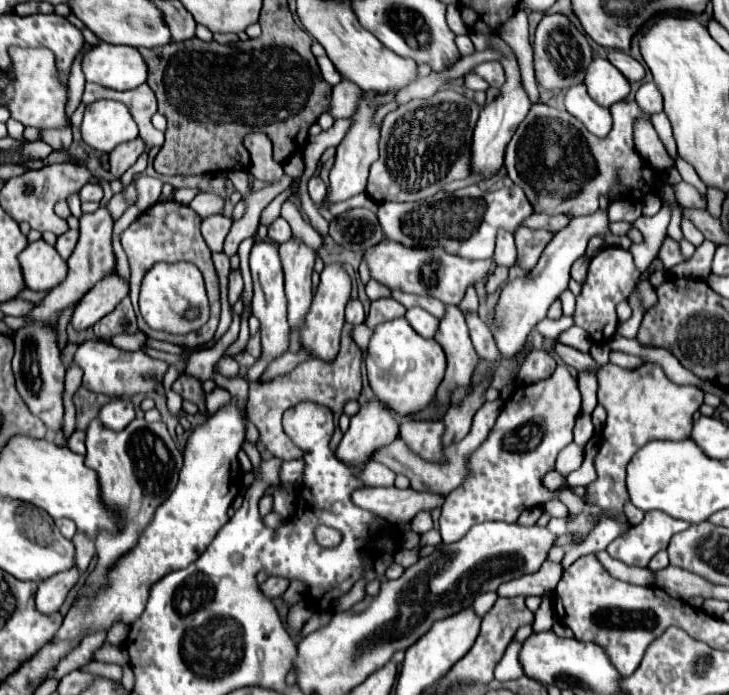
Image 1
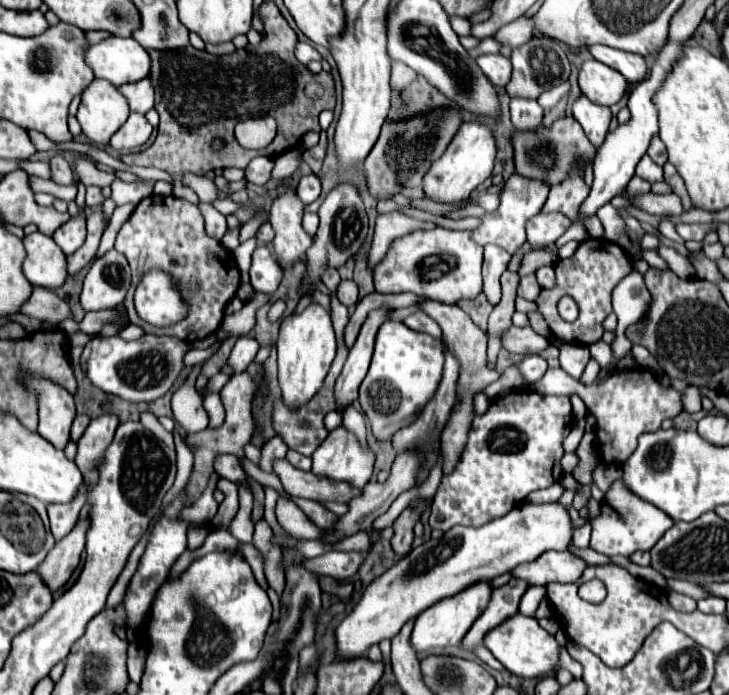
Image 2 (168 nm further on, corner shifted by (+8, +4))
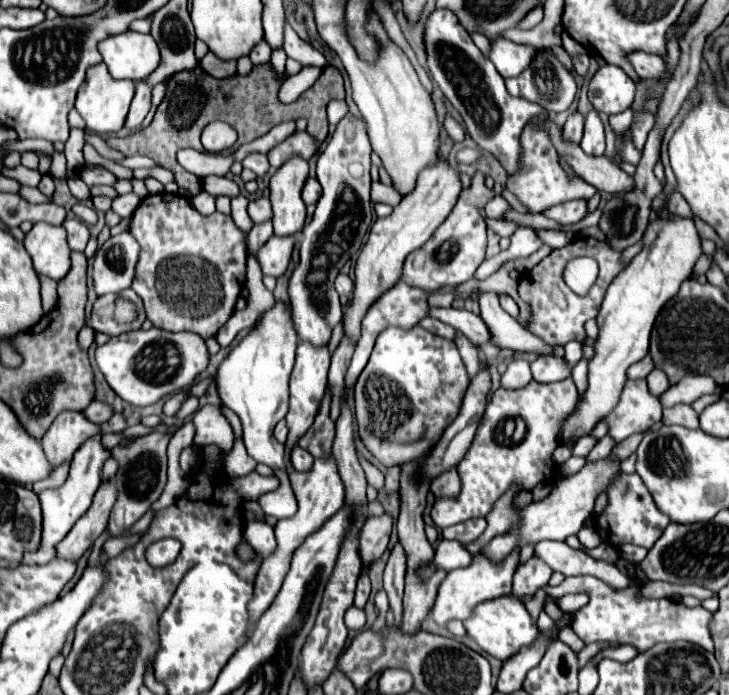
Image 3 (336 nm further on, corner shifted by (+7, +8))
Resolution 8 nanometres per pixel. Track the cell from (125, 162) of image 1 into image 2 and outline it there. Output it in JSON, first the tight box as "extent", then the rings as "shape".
{"extent":[110,112,152,150],"shape":[[[130,112],[124,126],[112,136],[110,146],[116,150],[134,150],[140,148],[152,134],[152,126],[140,112]]]}

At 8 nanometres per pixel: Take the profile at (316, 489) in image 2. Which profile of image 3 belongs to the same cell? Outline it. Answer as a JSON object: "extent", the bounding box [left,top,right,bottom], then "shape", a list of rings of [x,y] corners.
{"extent":[217,304,297,472],"shape":[[[275,304],[271,310],[263,314],[263,320],[237,344],[233,346],[231,354],[223,360],[223,364],[217,370],[217,390],[221,396],[223,406],[231,408],[243,424],[243,442],[249,456],[253,456],[257,462],[267,464],[271,468],[279,468],[283,472],[289,472],[287,462],[285,462],[285,446],[279,444],[273,436],[273,428],[279,420],[285,418],[287,414],[287,402],[289,402],[289,374],[295,364],[295,348],[297,348],[297,334],[293,330],[291,314],[283,304]]]}

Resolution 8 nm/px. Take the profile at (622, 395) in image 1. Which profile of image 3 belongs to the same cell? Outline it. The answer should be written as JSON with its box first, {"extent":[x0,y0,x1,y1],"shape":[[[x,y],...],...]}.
{"extent":[603,380,661,442],"shape":[[[627,380],[617,406],[603,418],[609,426],[609,436],[621,442],[637,432],[651,430],[661,422],[661,400],[653,396],[645,380]]]}

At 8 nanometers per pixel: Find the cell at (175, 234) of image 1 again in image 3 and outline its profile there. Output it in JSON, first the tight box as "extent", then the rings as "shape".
{"extent":[129,192,247,340],"shape":[[[161,192],[161,194],[149,194],[141,200],[139,208],[131,216],[129,232],[141,246],[137,272],[131,288],[141,296],[145,304],[145,314],[153,322],[153,326],[169,332],[181,332],[181,330],[195,332],[205,340],[215,336],[217,330],[233,314],[237,296],[241,294],[245,282],[247,250],[243,234],[233,224],[233,218],[221,212],[203,216],[191,206],[189,198],[181,194]]]}

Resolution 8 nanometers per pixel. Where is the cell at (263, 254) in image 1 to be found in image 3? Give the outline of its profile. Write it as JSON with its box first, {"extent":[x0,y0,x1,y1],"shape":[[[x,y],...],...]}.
{"extent":[257,236,295,278],"shape":[[[271,236],[269,242],[261,246],[257,252],[257,262],[261,266],[261,272],[265,276],[275,276],[275,278],[283,276],[291,260],[293,244],[295,244],[293,236],[287,236],[287,238]]]}

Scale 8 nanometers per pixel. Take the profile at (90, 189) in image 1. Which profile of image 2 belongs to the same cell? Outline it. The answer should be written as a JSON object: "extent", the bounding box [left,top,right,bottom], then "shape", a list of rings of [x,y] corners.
{"extent":[86,186,104,208],"shape":[[[98,186],[86,188],[86,206],[94,208],[94,206],[102,206],[102,202],[104,202],[104,196],[102,196]]]}

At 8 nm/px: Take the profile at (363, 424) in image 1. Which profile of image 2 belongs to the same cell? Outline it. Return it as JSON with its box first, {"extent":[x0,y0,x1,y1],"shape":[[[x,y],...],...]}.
{"extent":[312,426,374,488],"shape":[[[338,426],[312,454],[312,472],[334,482],[346,482],[352,488],[364,488],[374,468],[374,452],[362,450],[358,438],[344,426]]]}

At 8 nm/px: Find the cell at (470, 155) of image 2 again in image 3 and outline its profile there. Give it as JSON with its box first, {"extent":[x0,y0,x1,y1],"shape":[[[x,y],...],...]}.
{"extent":[343,156,463,340],"shape":[[[439,156],[439,160],[433,166],[425,168],[419,174],[415,188],[403,196],[403,200],[393,208],[393,212],[387,218],[377,218],[377,222],[371,228],[369,240],[363,246],[363,250],[357,258],[357,264],[355,264],[355,292],[353,292],[355,296],[353,296],[353,304],[349,306],[349,310],[343,316],[345,334],[359,340],[361,320],[363,320],[365,312],[369,310],[369,306],[383,292],[387,292],[391,286],[395,286],[399,282],[401,268],[403,268],[407,254],[421,248],[425,244],[425,240],[431,238],[435,228],[453,210],[453,204],[457,204],[457,196],[461,194],[461,190],[463,190],[463,186],[461,186],[459,170],[447,158]]]}

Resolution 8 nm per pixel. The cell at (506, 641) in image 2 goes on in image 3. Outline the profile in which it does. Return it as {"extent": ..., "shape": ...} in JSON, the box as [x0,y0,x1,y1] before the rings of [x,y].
{"extent":[465,596,539,662],"shape":[[[511,596],[505,598],[495,598],[489,602],[481,602],[475,610],[473,616],[465,622],[467,634],[493,658],[505,662],[509,658],[513,658],[521,648],[529,648],[537,642],[539,638],[539,628],[533,622],[533,618],[529,616],[529,612],[525,610],[523,602]]]}

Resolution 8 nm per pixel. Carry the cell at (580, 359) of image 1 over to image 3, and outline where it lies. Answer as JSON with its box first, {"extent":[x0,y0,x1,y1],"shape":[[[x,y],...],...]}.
{"extent":[429,308,491,344],"shape":[[[433,308],[429,316],[461,330],[473,344],[487,344],[491,340],[491,332],[485,322],[481,322],[481,316],[467,312],[467,310],[457,310],[457,308]]]}

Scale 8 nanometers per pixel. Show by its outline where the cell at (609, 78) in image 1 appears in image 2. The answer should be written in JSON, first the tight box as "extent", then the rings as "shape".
{"extent":[580,60,628,106],"shape":[[[588,60],[582,64],[580,76],[580,90],[582,94],[600,106],[614,106],[622,100],[628,82],[624,80],[624,76],[620,76],[620,72],[596,62],[596,60]]]}

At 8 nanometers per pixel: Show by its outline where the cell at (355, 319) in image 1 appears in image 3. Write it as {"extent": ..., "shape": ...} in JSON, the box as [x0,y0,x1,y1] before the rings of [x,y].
{"extent":[335,274,355,304],"shape":[[[339,274],[339,276],[335,278],[335,288],[337,288],[339,296],[341,296],[341,302],[345,304],[345,302],[349,300],[349,296],[353,294],[355,284],[353,284],[353,280],[351,280],[347,274]]]}

